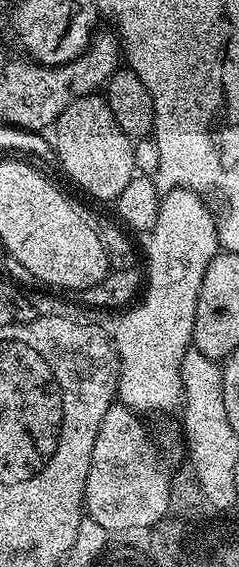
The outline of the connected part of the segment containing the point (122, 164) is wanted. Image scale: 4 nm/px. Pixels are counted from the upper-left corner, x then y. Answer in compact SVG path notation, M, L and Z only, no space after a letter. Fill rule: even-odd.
M101 95L81 96L69 104L52 125L52 143L57 152L57 163L94 200L113 202L128 186L134 171L134 146L130 137L116 126L112 110Z

